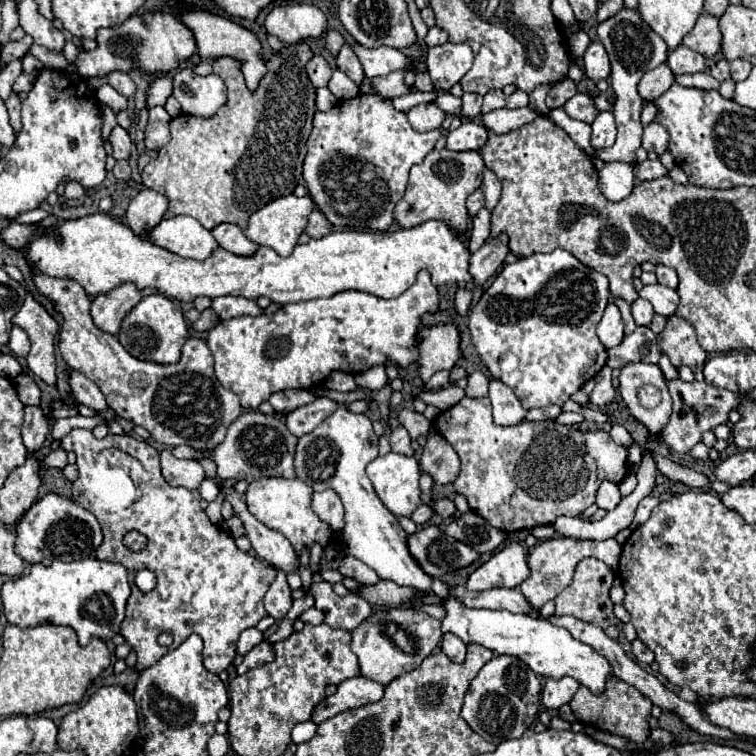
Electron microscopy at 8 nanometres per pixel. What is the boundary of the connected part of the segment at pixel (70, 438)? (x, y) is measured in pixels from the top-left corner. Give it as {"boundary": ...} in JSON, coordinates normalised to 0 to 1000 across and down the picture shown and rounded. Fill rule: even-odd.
{"boundary":[[[97,567],[97,570],[91,570],[91,573],[81,581],[81,589],[83,589],[83,594],[94,594],[94,597],[102,599],[104,636],[97,639],[97,663],[104,665],[107,671],[118,673],[118,676],[128,684],[128,689],[131,689],[131,694],[134,694],[134,702],[136,702],[136,718],[134,718],[134,724],[128,726],[128,739],[134,739],[134,742],[155,742],[155,745],[165,747],[165,753],[168,753],[168,758],[171,758],[171,771],[173,771],[173,782],[176,782],[176,784],[173,784],[173,790],[171,790],[171,795],[168,795],[168,816],[165,816],[165,821],[163,821],[160,840],[163,840],[165,848],[181,861],[179,885],[181,885],[181,888],[189,888],[189,885],[200,882],[202,877],[208,877],[208,874],[224,861],[221,856],[208,853],[208,843],[210,843],[213,837],[224,835],[224,837],[229,837],[229,853],[226,853],[226,858],[231,858],[234,853],[239,853],[250,837],[261,837],[261,840],[269,845],[269,851],[271,851],[271,856],[269,856],[269,877],[271,877],[271,882],[274,882],[279,890],[292,890],[292,888],[298,888],[298,885],[306,880],[308,869],[313,866],[313,845],[316,845],[316,840],[319,840],[324,832],[337,829],[337,827],[353,813],[353,808],[351,808],[351,803],[348,803],[348,787],[353,784],[356,774],[358,774],[361,766],[364,766],[364,753],[361,753],[358,747],[351,747],[348,742],[332,737],[329,731],[316,729],[316,726],[311,724],[308,710],[300,708],[292,697],[282,694],[282,692],[274,687],[274,681],[271,681],[271,676],[263,671],[263,663],[258,660],[255,649],[245,647],[245,644],[226,644],[224,639],[218,639],[218,634],[213,631],[213,620],[210,620],[210,599],[208,599],[197,586],[181,583],[181,581],[171,578],[171,575],[142,575],[139,581],[126,581],[123,573],[120,573],[118,567]],[[176,700],[184,702],[184,705],[189,705],[189,708],[197,713],[194,724],[192,724],[189,729],[181,729],[181,731],[179,731],[179,729],[171,729],[171,726],[163,721],[163,710],[165,710],[171,702],[176,702]],[[187,753],[200,753],[200,755],[205,755],[205,761],[208,761],[208,776],[205,776],[200,784],[184,782],[181,774],[179,774],[179,769],[176,769],[176,763],[179,763]]]}

